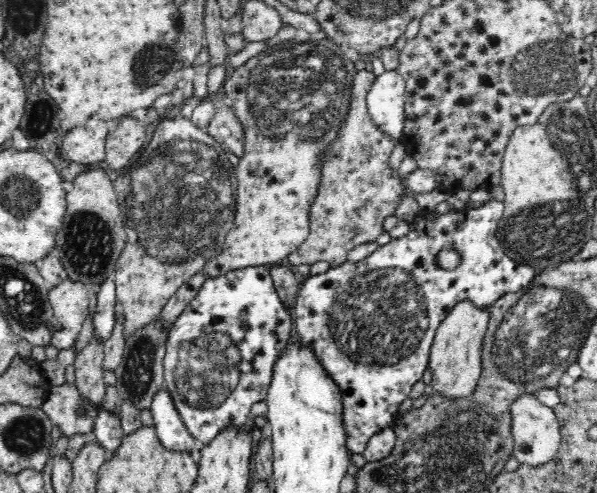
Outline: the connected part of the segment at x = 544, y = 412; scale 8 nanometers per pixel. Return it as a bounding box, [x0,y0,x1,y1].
[512,395,560,468]

